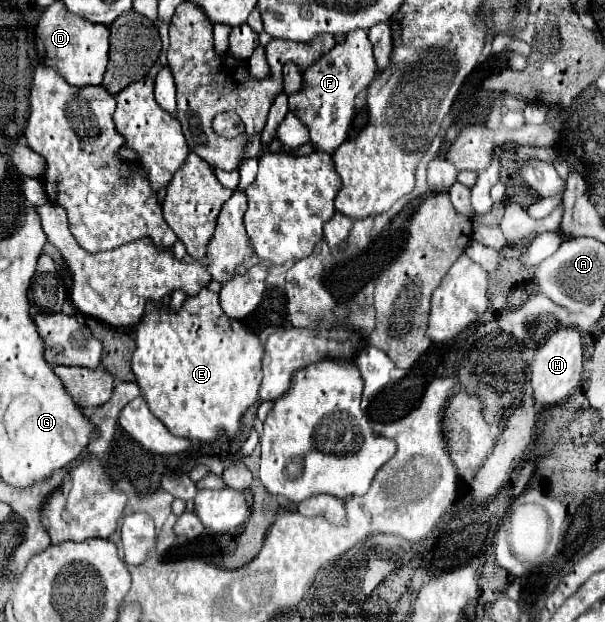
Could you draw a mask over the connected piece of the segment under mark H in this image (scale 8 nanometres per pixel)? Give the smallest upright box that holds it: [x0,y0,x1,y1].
[530,327,584,405]

